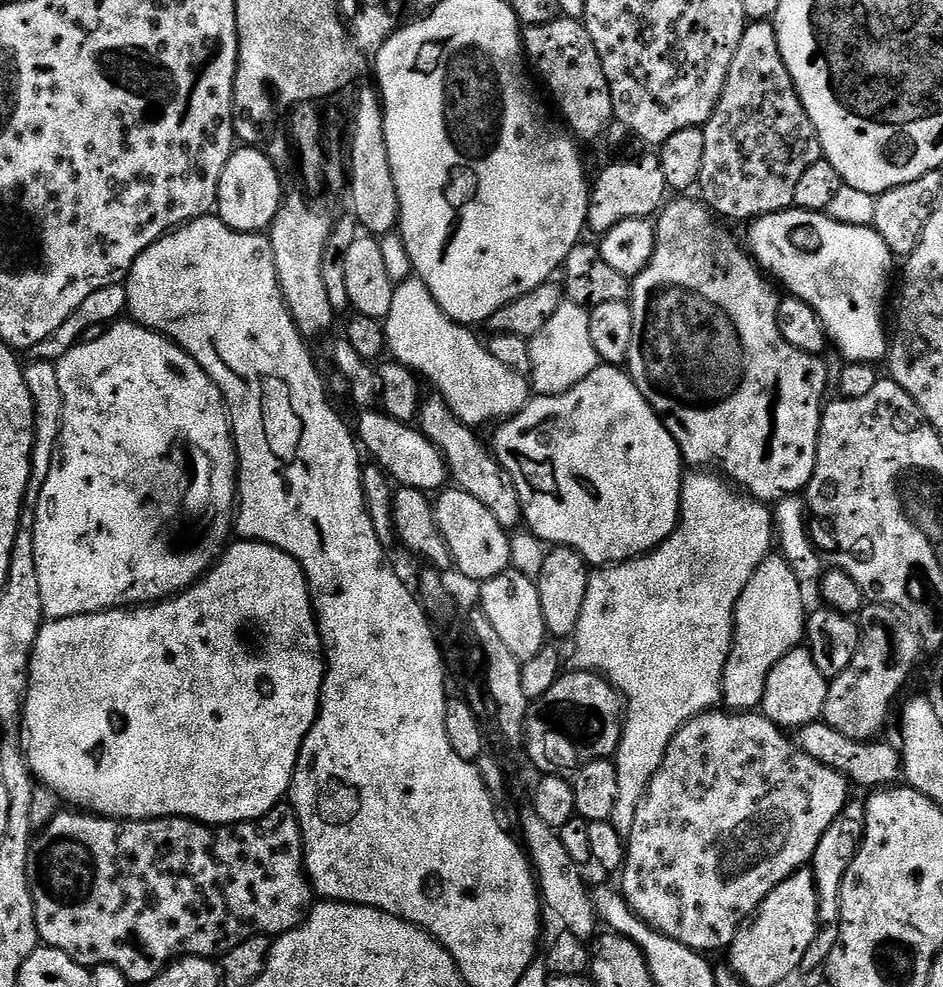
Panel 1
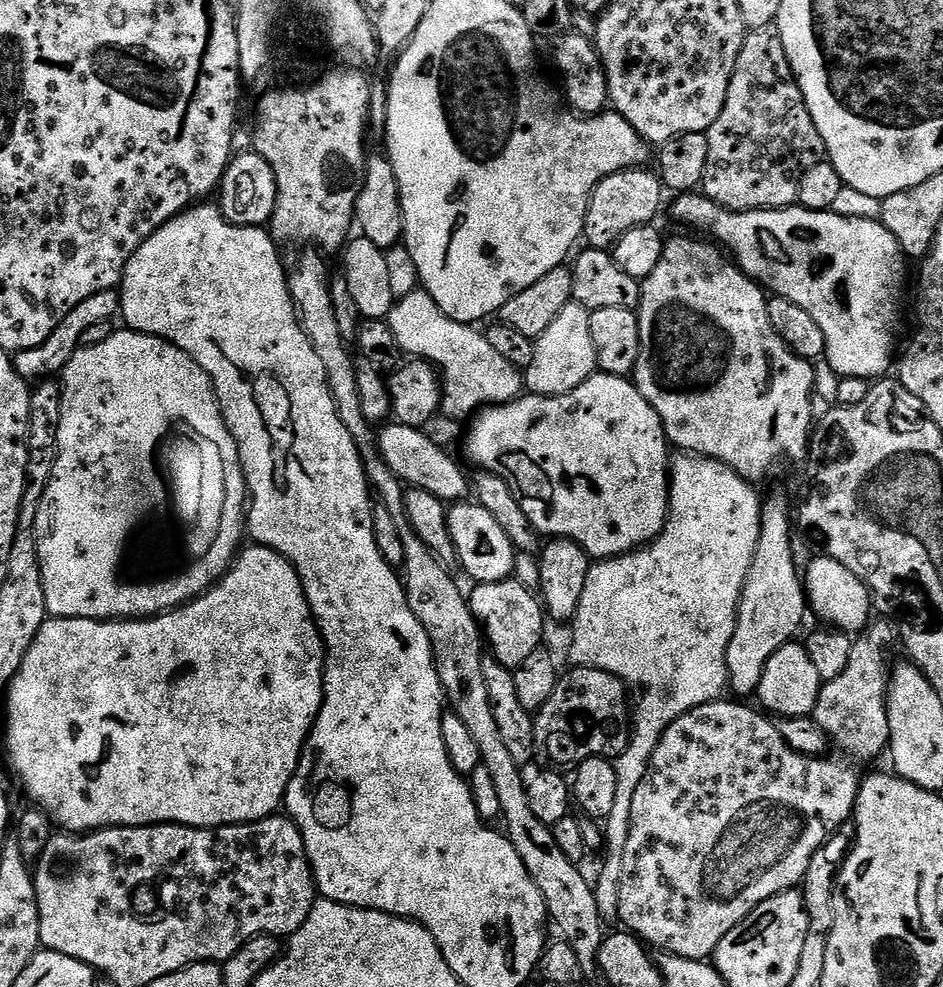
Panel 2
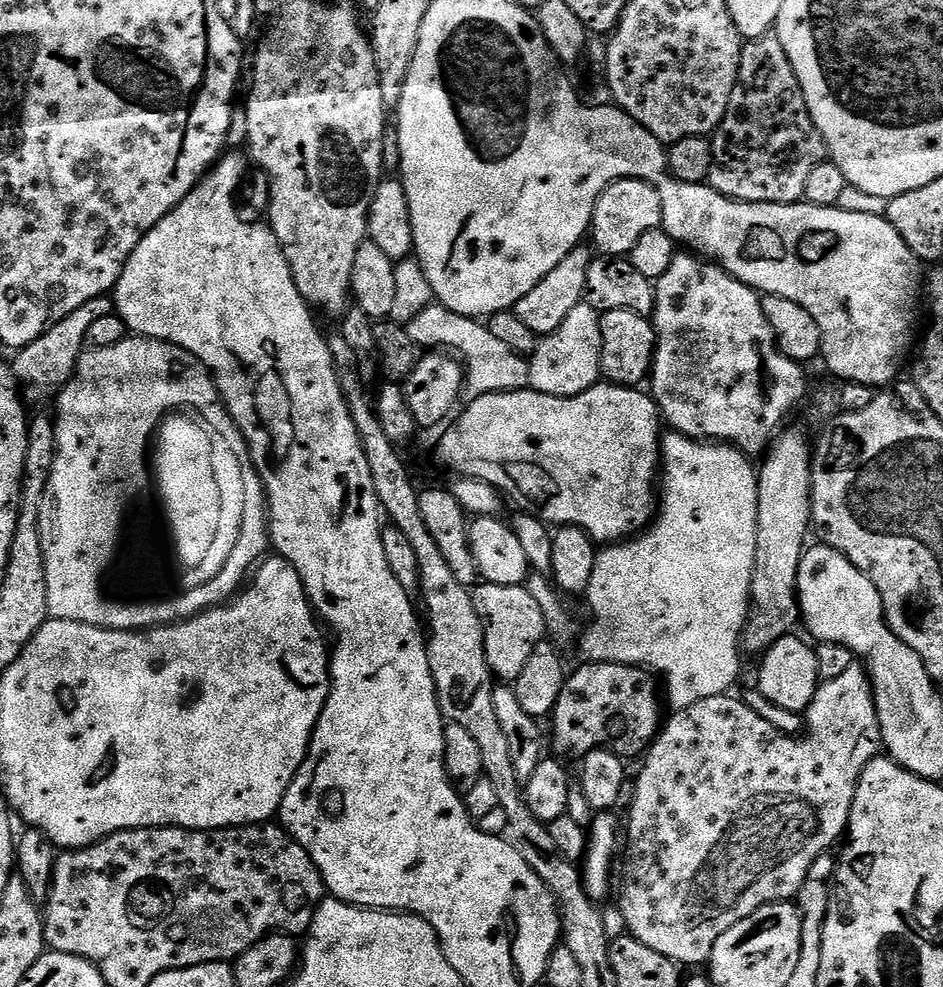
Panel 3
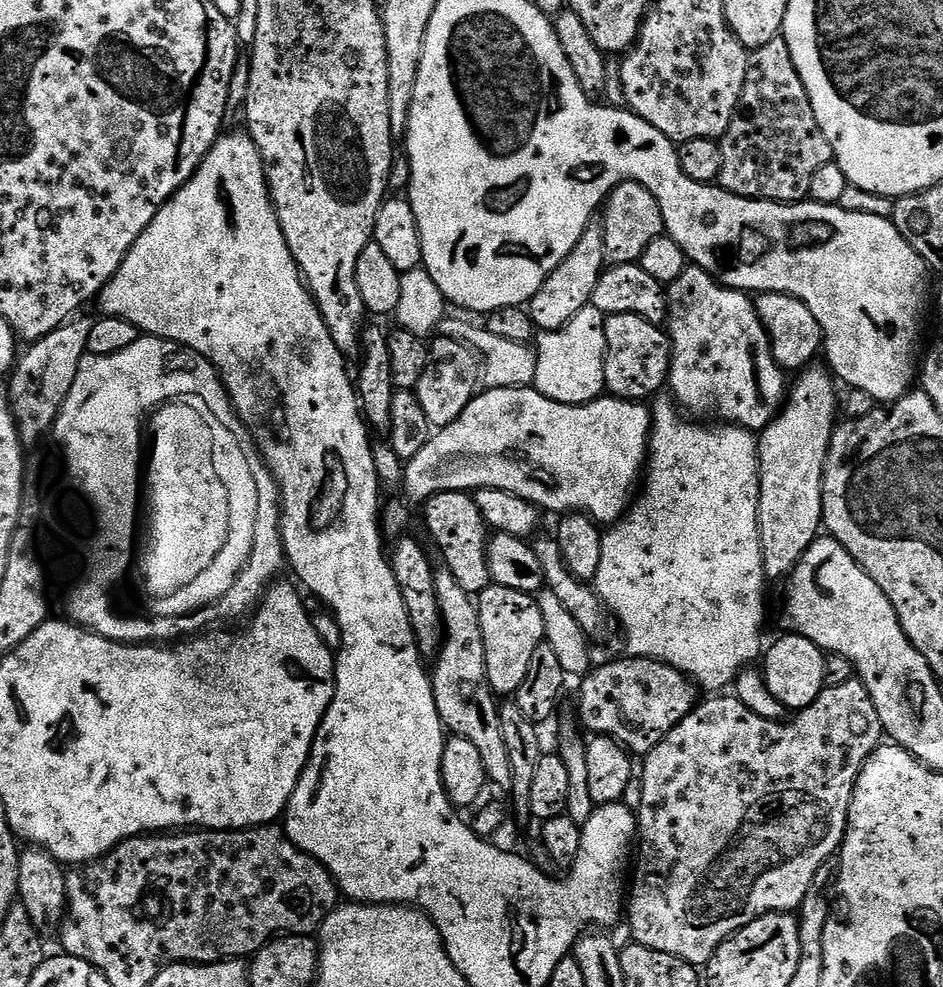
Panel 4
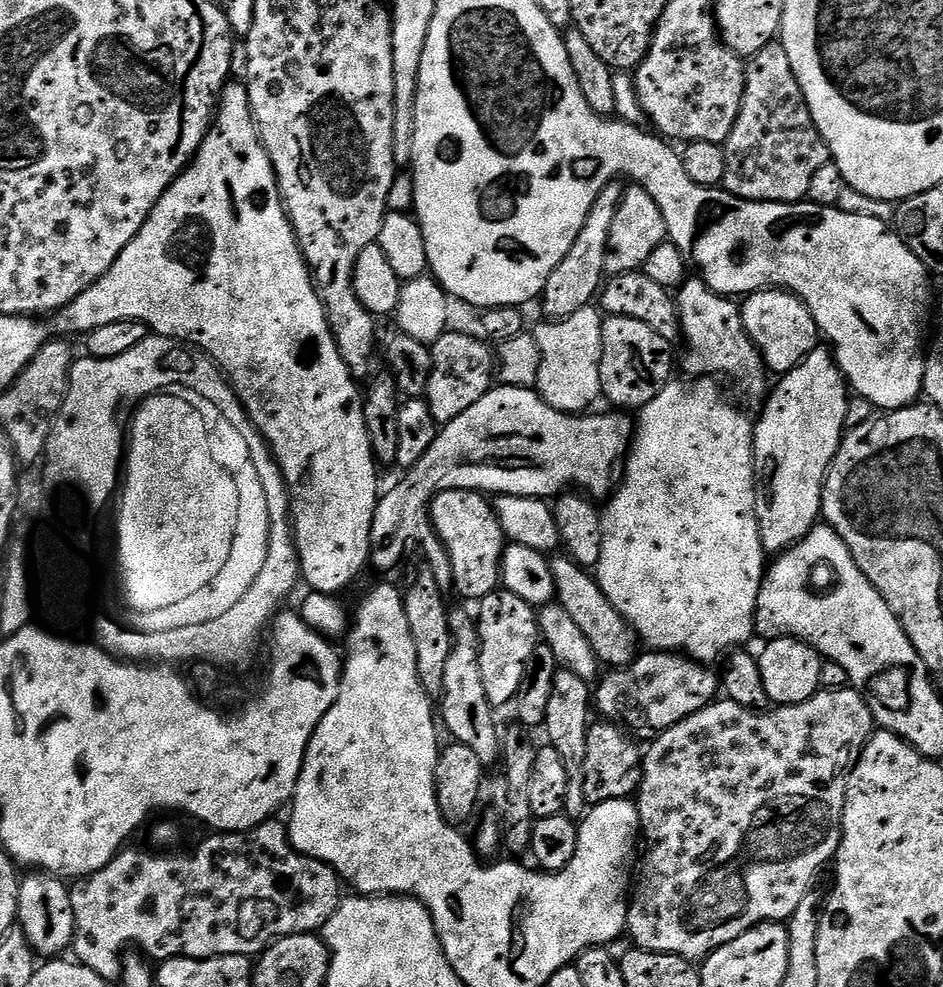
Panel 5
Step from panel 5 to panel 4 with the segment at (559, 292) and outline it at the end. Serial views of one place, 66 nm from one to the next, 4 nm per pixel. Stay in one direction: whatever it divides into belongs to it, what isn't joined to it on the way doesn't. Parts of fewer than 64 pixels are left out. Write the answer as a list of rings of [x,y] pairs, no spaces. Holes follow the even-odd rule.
[[[593,222],[588,225],[582,238],[578,238],[574,250],[570,250],[570,254],[562,258],[562,262],[546,278],[546,282],[542,282],[538,294],[534,294],[534,298],[528,301],[526,307],[533,329],[540,332],[553,332],[566,326],[566,322],[570,322],[570,318],[574,318],[578,310],[589,307],[594,286],[597,285],[598,278],[603,274],[605,267],[604,225]]]

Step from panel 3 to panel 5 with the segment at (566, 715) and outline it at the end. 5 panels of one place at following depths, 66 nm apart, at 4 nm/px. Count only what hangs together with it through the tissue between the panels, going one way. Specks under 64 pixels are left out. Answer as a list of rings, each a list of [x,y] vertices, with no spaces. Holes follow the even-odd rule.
[[[644,650],[637,655],[625,668],[614,668],[605,671],[599,677],[594,688],[594,708],[600,711],[605,721],[624,729],[633,737],[644,742],[651,742],[667,728],[690,718],[690,714],[698,714],[706,706],[715,704],[721,695],[722,685],[715,667],[702,664],[683,652],[657,652]]]

